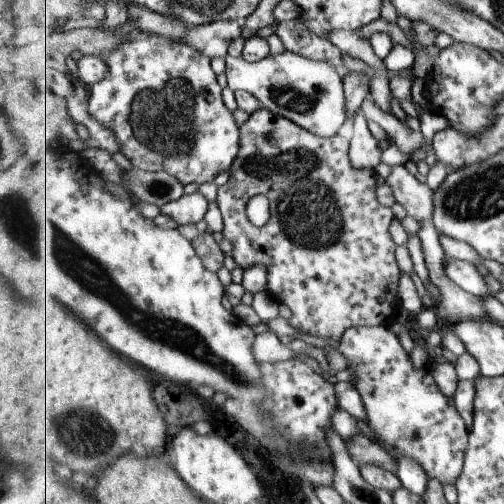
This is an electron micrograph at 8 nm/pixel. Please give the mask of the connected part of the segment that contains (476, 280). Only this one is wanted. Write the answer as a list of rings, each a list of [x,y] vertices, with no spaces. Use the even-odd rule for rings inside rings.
[[[446,258],[446,272],[449,278],[463,288],[463,290],[474,294],[475,296],[483,298],[483,296],[492,296],[491,288],[481,276],[481,272],[477,270],[475,264],[471,264],[465,260]]]

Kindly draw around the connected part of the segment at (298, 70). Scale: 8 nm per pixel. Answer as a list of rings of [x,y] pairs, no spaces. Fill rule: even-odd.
[[[286,50],[283,54],[269,55],[256,63],[247,62],[242,56],[227,55],[224,67],[227,86],[234,91],[251,92],[255,98],[259,98],[262,107],[269,108],[277,116],[288,118],[317,136],[335,136],[349,118],[344,77],[327,62],[313,62]]]

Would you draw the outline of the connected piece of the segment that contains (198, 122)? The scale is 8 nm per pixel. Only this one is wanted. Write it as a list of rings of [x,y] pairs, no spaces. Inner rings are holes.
[[[139,31],[135,38],[103,54],[102,58],[109,66],[109,74],[105,80],[89,87],[89,112],[117,136],[120,152],[132,166],[146,171],[165,171],[185,185],[212,183],[219,172],[231,170],[239,156],[240,127],[223,100],[223,88],[217,82],[209,56],[189,44]]]

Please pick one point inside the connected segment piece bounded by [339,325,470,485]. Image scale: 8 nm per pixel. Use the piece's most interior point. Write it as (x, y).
(406, 410)

